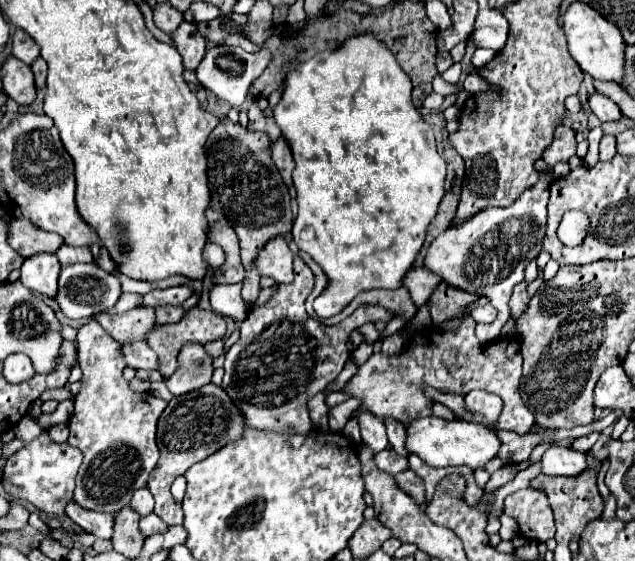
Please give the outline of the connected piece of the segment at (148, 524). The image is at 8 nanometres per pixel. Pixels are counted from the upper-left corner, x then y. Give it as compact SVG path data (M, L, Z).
M149 514L149 516L143 516L141 522L139 522L139 530L145 538L153 536L153 534L165 534L167 530L167 524L157 516L157 514Z

